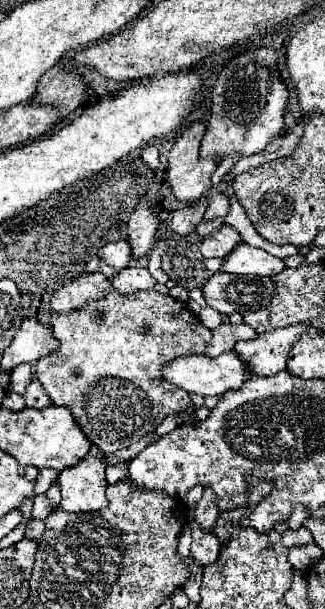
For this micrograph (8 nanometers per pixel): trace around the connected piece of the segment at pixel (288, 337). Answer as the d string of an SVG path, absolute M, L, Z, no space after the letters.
M307 323L267 331L253 341L239 341L235 351L253 367L255 375L275 375L287 367L287 355L303 331L307 331Z

